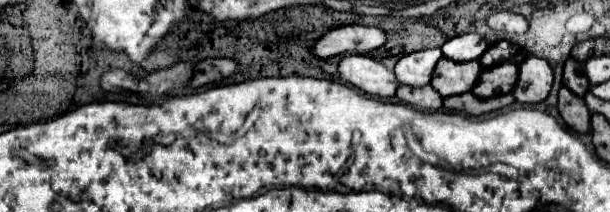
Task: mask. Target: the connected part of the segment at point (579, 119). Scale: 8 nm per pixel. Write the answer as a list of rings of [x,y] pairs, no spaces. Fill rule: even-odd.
[[[562,87],[560,97],[558,97],[558,111],[566,125],[574,129],[576,133],[588,133],[590,131],[590,109],[586,107],[584,99],[574,95],[570,89]]]

